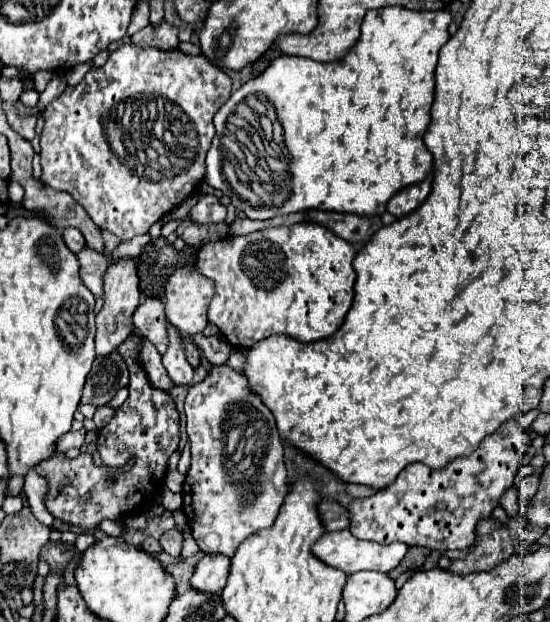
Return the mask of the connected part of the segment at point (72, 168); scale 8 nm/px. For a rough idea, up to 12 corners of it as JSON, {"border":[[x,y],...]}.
{"border":[[124,42],[44,110],[42,180],[146,234],[230,76]]}

